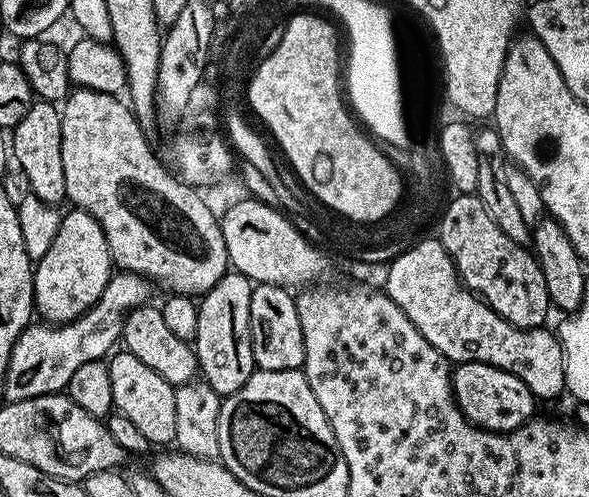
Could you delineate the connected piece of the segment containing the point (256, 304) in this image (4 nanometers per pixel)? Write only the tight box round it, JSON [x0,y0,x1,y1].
[250,284,304,371]

